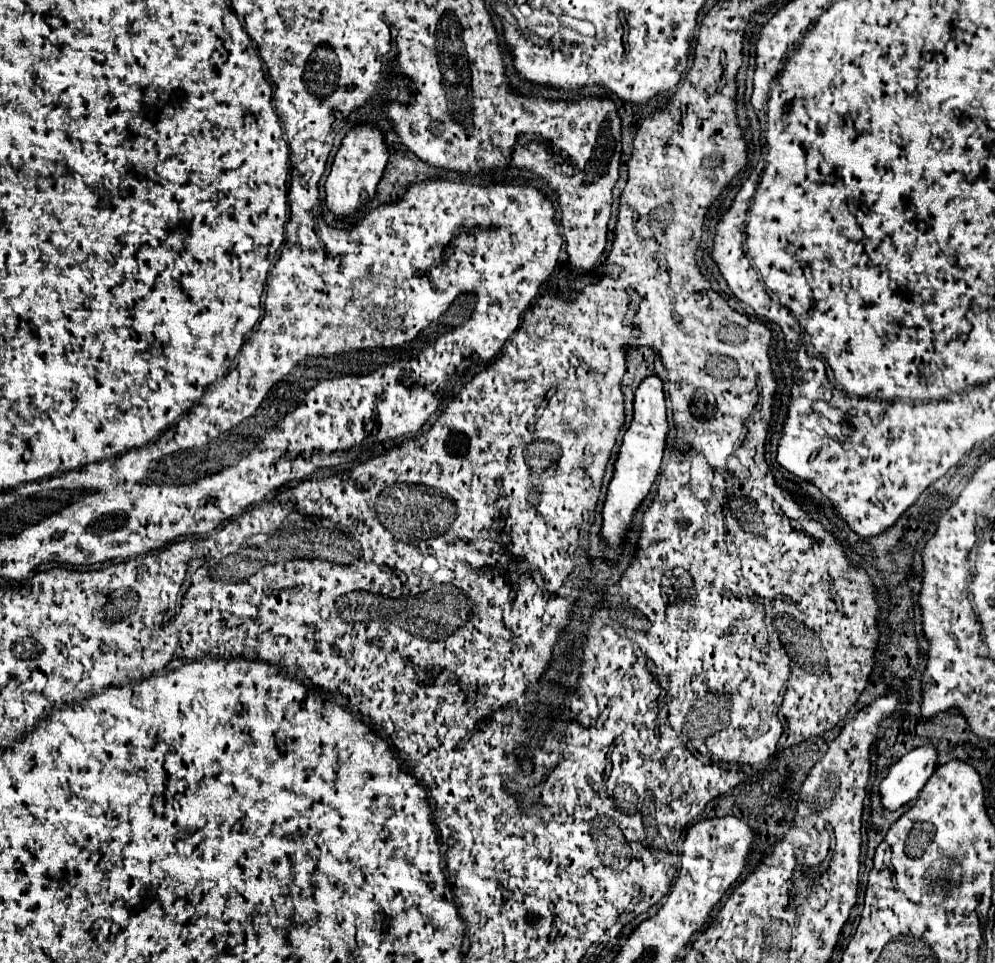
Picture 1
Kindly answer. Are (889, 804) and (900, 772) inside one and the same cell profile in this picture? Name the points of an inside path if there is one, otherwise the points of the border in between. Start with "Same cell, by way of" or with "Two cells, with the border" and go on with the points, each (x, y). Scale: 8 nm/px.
Same cell, by way of (892, 796)

